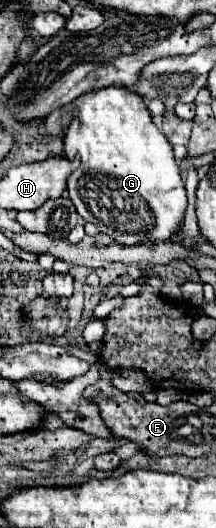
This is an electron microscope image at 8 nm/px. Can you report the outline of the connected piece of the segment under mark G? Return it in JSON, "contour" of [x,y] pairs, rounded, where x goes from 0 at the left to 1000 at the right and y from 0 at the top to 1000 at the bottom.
{"contour":[[[495,163],[356,186],[310,201],[338,208],[338,227],[292,258],[301,295],[319,303],[375,299],[366,318],[310,341],[310,364],[356,394],[356,405],[458,432],[458,439],[514,447],[560,466],[690,462],[699,455],[792,455],[856,413],[866,367],[838,337],[829,311],[810,307],[801,280],[755,250],[708,235],[699,216],[653,182],[606,178],[579,163]]]}

